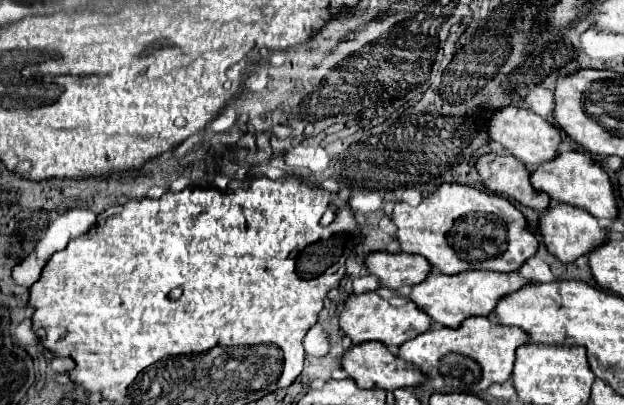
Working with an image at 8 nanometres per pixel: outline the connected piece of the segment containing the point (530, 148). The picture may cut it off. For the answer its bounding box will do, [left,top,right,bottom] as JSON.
[488,106,562,170]

